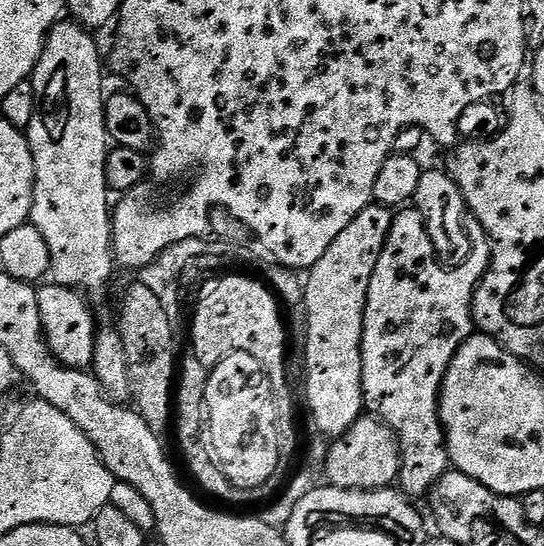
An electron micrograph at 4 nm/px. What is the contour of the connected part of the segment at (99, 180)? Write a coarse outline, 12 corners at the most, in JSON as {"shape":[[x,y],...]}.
{"shape":[[60,20],[31,76],[29,219],[56,285],[110,283],[105,67]]}

